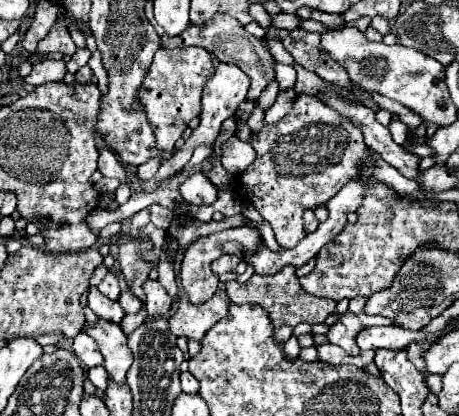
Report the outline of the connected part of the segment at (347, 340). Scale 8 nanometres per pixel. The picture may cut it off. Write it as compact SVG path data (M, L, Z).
M345 313L339 317L339 321L327 331L327 339L333 345L339 345L341 349L345 349L349 355L359 355L359 347L355 343L355 337L361 329L371 326L388 325L391 323L389 319L380 315L353 315L353 313Z

